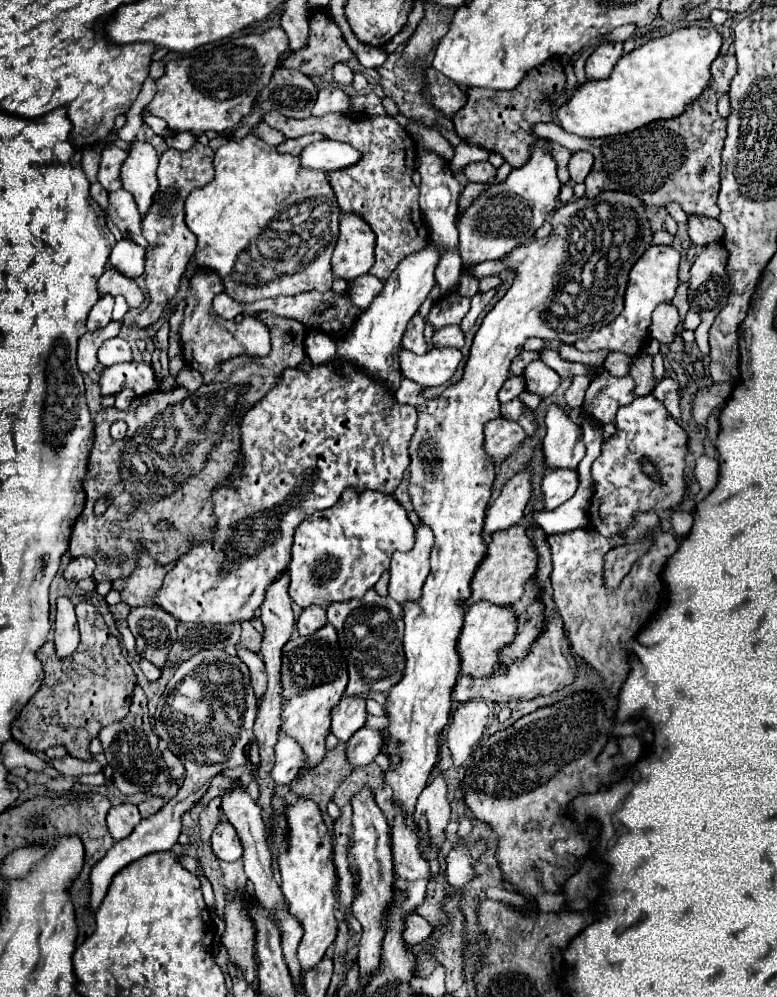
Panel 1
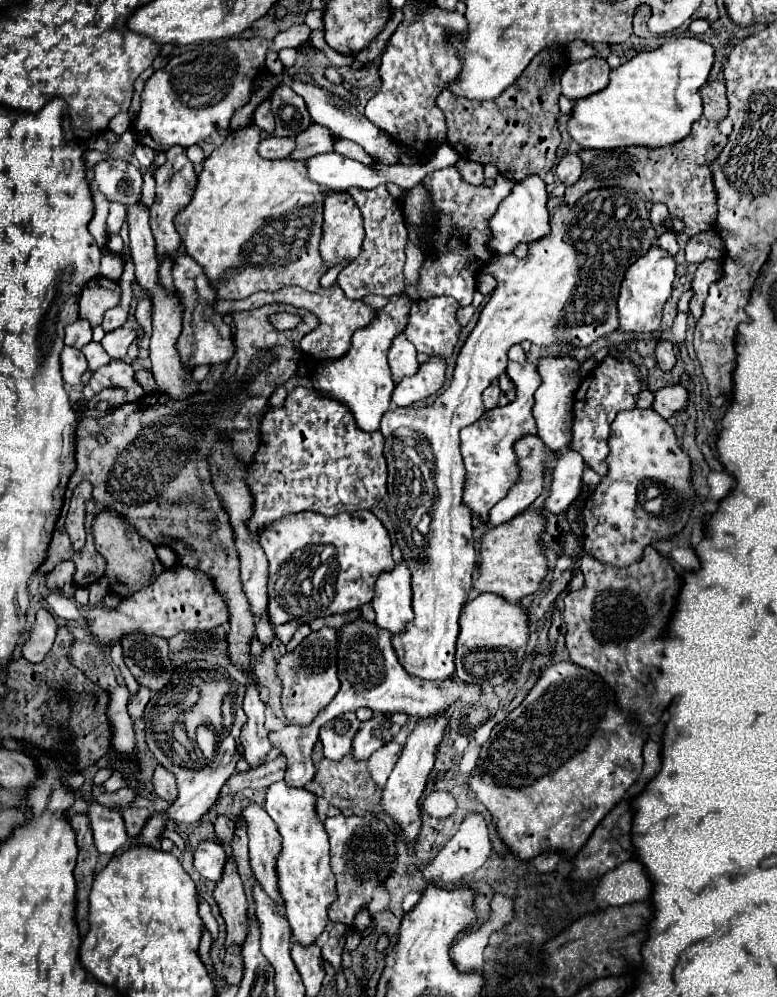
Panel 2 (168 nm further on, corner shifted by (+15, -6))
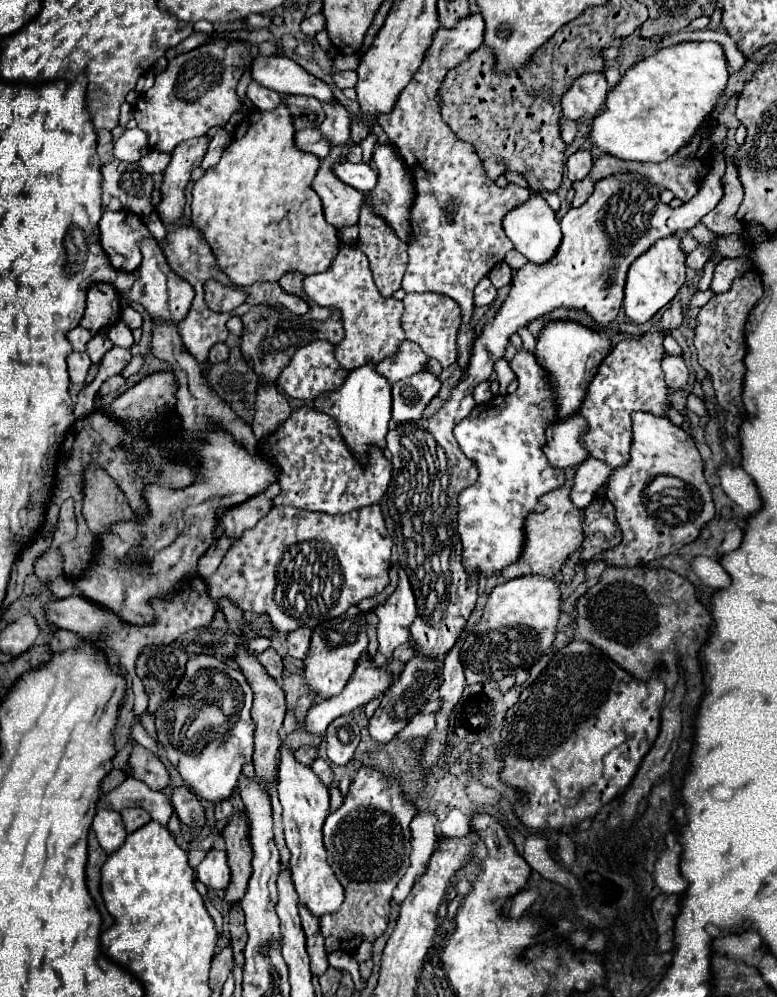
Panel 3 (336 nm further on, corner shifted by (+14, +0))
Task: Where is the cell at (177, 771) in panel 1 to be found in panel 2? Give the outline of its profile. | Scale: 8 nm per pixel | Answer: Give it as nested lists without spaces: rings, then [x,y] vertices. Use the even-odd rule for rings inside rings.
[[[163,766],[155,768],[153,788],[155,788],[155,792],[157,792],[159,798],[167,800],[169,804],[175,802],[175,798],[177,798],[177,782],[175,782],[175,776],[169,770],[165,770]]]

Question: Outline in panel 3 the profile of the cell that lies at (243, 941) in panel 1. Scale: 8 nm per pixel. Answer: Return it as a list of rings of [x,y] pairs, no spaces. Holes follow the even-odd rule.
[[[232,818],[230,824],[222,832],[226,840],[226,854],[228,854],[228,866],[230,866],[230,884],[226,888],[226,902],[228,906],[238,904],[244,898],[248,878],[252,874],[252,848],[248,844],[248,826],[246,820]]]

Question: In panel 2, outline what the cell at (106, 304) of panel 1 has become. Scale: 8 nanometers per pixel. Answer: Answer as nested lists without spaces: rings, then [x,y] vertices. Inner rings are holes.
[[[77,320],[73,326],[65,328],[65,346],[73,346],[73,348],[83,348],[89,340],[91,340],[91,326],[89,322],[81,322]]]

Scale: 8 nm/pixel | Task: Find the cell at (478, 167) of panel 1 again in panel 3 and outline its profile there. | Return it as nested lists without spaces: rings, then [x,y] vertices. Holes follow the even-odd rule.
[[[492,156],[492,158],[484,160],[484,172],[486,172],[486,176],[490,180],[496,180],[500,174],[504,174],[504,170],[506,170],[506,166],[504,166],[504,162],[500,158]]]

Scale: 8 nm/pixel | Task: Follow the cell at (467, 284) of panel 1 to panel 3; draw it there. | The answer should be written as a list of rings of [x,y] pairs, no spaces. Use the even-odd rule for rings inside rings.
[[[470,14],[454,28],[438,28],[432,40],[432,46],[424,54],[424,62],[410,80],[410,84],[400,92],[392,112],[378,114],[376,120],[382,126],[382,130],[388,134],[390,142],[398,148],[402,158],[406,160],[406,166],[410,168],[416,184],[416,198],[414,206],[410,212],[410,224],[412,224],[412,236],[408,242],[408,252],[410,252],[410,264],[406,268],[404,280],[402,280],[402,290],[408,292],[440,292],[456,300],[462,308],[462,318],[464,324],[458,334],[458,364],[466,368],[468,358],[470,358],[470,348],[474,342],[474,332],[470,326],[470,316],[474,310],[472,304],[472,290],[478,284],[480,278],[484,278],[492,266],[504,260],[506,252],[510,252],[514,246],[510,240],[506,240],[506,234],[502,230],[502,218],[504,214],[514,208],[516,204],[524,202],[530,196],[528,188],[520,188],[516,184],[509,183],[502,188],[496,186],[486,174],[482,172],[482,160],[476,156],[472,144],[460,142],[454,132],[444,124],[440,116],[440,102],[438,102],[438,88],[444,82],[448,70],[458,66],[462,60],[466,60],[476,48],[482,46],[482,34],[484,34],[484,20],[480,14]]]

